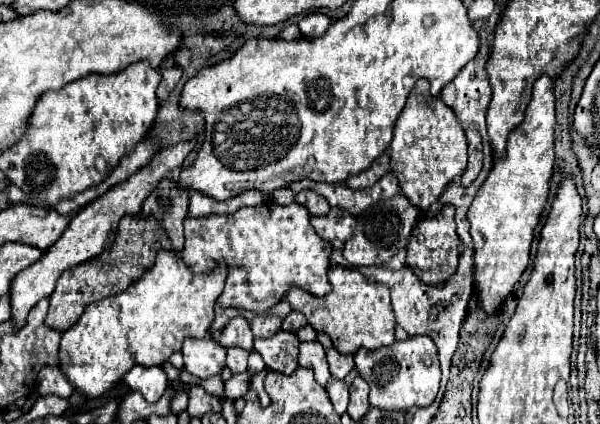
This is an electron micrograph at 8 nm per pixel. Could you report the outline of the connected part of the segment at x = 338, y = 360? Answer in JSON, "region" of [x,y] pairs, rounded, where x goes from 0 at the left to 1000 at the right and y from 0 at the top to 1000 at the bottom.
{"region":[[[558,818],[545,823],[545,847],[548,847],[552,884],[555,884],[558,894],[575,894],[575,884],[592,866],[588,837],[568,837]]]}

